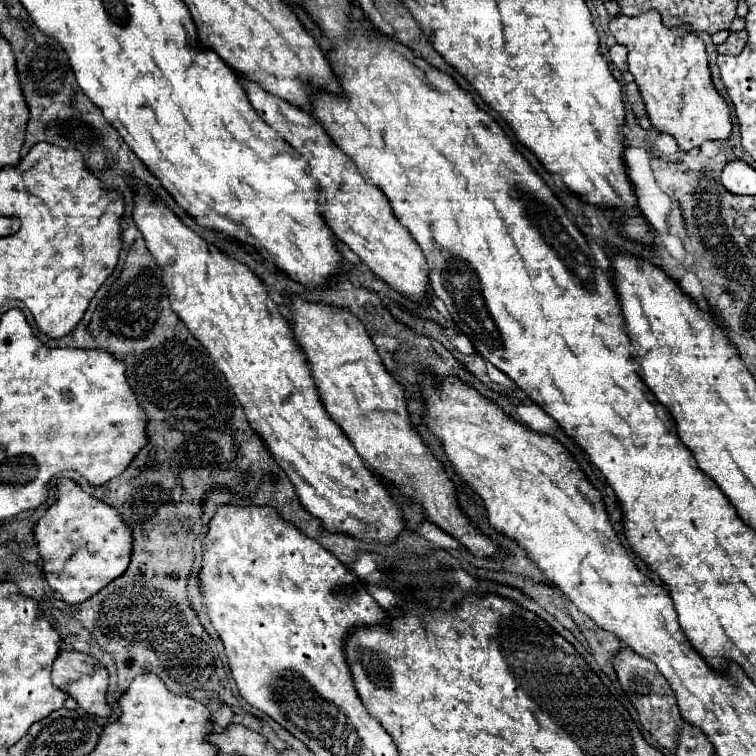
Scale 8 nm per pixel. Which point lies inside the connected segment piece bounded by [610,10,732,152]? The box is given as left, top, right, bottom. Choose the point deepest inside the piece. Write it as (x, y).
(670, 67)

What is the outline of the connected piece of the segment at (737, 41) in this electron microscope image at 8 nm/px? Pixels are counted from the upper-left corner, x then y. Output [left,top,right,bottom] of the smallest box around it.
[718,30,746,56]

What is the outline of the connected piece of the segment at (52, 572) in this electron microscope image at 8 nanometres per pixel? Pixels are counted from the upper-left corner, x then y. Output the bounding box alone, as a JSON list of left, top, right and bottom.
[34,478,132,604]

